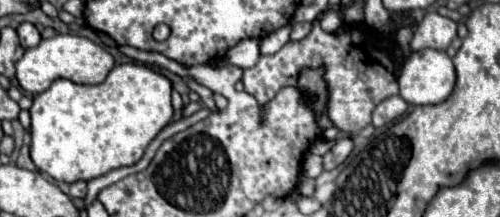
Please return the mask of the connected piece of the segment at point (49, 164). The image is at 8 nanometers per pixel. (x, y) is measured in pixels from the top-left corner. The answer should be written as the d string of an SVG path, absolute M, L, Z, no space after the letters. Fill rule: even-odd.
M121 63L121 65L115 65L111 69L111 73L107 75L107 79L103 83L99 83L99 85L77 85L77 83L73 83L69 79L57 79L47 91L43 91L43 93L39 93L39 95L33 97L33 107L31 107L31 159L33 159L33 163L37 165L37 169L41 173L47 173L53 179L59 179L59 181L65 181L65 183L73 183L73 181L79 181L79 179L91 181L91 179L101 177L101 175L105 175L105 173L109 173L113 169L137 163L143 157L147 145L157 137L157 133L163 127L167 127L167 123L173 117L171 91L173 91L171 81L165 75L161 75L159 71L155 71L155 69L147 67L147 65L139 65L139 63Z

